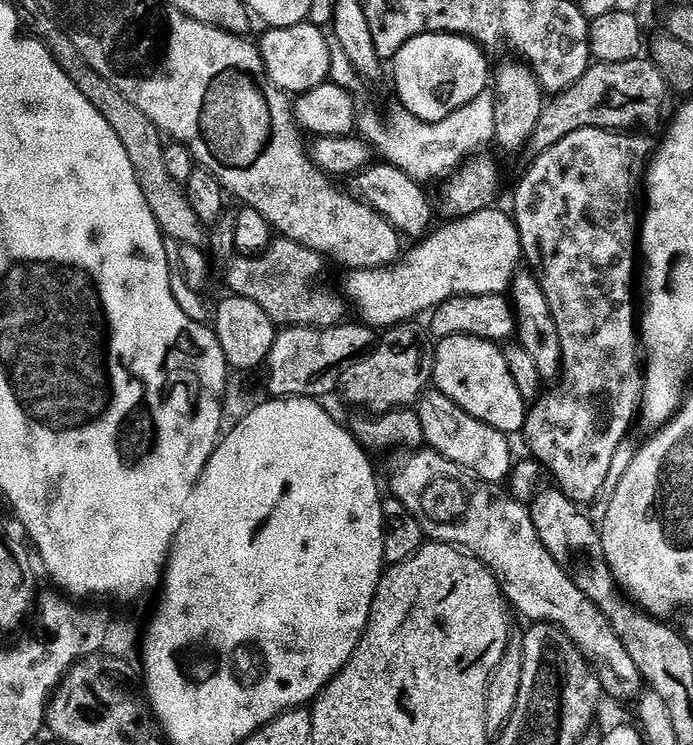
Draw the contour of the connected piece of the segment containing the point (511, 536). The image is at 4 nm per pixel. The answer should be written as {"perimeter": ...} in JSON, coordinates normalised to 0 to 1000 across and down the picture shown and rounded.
{"perimeter":[[[600,604],[590,612],[595,613],[567,642],[564,659],[571,670],[584,678],[593,693],[606,702],[613,721],[631,730],[655,730],[710,764],[713,772],[727,783],[727,799],[732,800],[734,812],[746,823],[750,820],[762,835],[801,838],[804,843],[810,843],[828,862],[833,872],[847,883],[850,894],[866,913],[873,936],[885,934],[889,940],[922,941],[932,923],[928,905],[909,883],[908,874],[893,859],[874,824],[830,785],[820,766],[782,730],[782,723],[778,722],[771,701],[766,698],[763,678],[746,672],[733,658],[720,660],[723,656],[717,651],[703,650],[701,646],[690,643],[667,626],[649,620],[649,615],[638,609],[622,604]]]}

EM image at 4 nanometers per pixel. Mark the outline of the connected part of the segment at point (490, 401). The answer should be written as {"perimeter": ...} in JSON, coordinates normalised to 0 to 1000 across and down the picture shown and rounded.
{"perimeter":[[[652,451],[629,462],[629,485],[623,507],[628,519],[644,529],[670,553],[690,566],[729,583],[755,581],[763,544],[747,529],[747,513],[730,491],[727,467],[720,460],[697,456],[687,459],[683,451]]]}

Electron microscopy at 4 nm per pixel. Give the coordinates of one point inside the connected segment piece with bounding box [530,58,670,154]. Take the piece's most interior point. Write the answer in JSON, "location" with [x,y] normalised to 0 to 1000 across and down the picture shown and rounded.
{"location":[890,130]}

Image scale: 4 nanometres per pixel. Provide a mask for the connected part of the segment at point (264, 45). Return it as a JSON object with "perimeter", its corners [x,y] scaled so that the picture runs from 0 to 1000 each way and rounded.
{"perimeter":[[[440,30],[424,36],[385,39],[372,68],[377,81],[398,117],[421,129],[439,128],[472,111],[481,94],[475,50],[460,35]]]}

